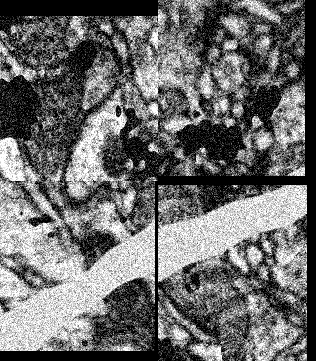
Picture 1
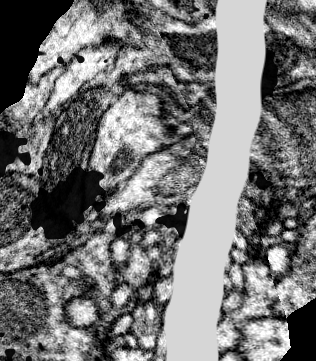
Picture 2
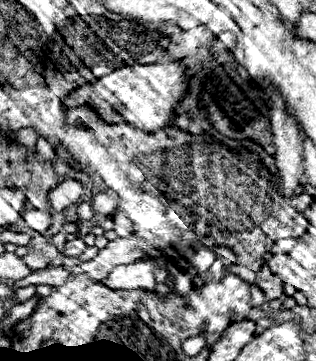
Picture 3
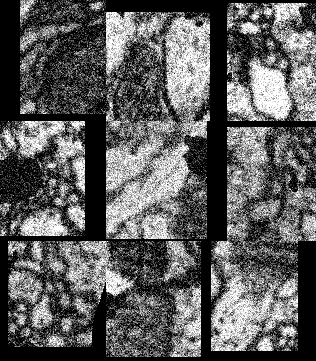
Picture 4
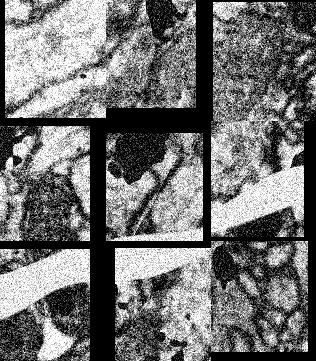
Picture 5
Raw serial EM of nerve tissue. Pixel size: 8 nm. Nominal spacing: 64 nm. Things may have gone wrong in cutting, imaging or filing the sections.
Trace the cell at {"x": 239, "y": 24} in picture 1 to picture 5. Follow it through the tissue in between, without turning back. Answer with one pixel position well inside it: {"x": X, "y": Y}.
{"x": 296, "y": 323}

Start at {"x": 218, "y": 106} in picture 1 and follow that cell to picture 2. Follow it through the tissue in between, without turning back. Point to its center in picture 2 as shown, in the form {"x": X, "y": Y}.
{"x": 166, "y": 290}

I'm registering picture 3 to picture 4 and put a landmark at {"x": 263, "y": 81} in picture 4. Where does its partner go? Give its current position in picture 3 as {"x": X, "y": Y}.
{"x": 143, "y": 273}

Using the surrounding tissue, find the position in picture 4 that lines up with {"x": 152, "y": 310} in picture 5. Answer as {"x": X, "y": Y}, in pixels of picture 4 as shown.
{"x": 173, "y": 291}

